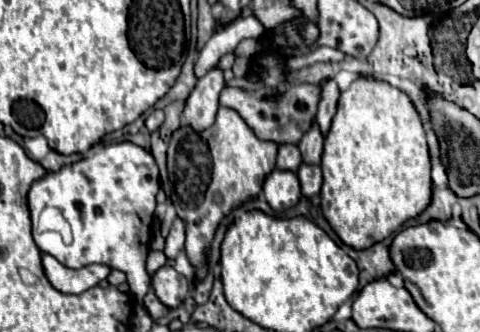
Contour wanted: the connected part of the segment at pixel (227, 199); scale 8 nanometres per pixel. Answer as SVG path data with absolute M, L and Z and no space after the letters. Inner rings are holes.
M225 106L219 108L215 124L209 126L207 130L195 132L185 122L181 122L181 126L173 132L169 150L167 150L167 170L173 180L171 200L177 208L177 216L183 218L183 222L185 222L185 230L187 230L185 252L187 252L187 258L197 266L197 272L195 272L197 280L201 280L207 272L205 248L211 244L217 224L221 222L221 218L227 212L231 212L231 208L239 206L243 200L249 200L261 192L267 172L271 172L271 168L275 168L275 156L277 156L277 144L269 142L269 140L259 140L255 136L255 132L247 126L247 122L233 108L225 108Z

